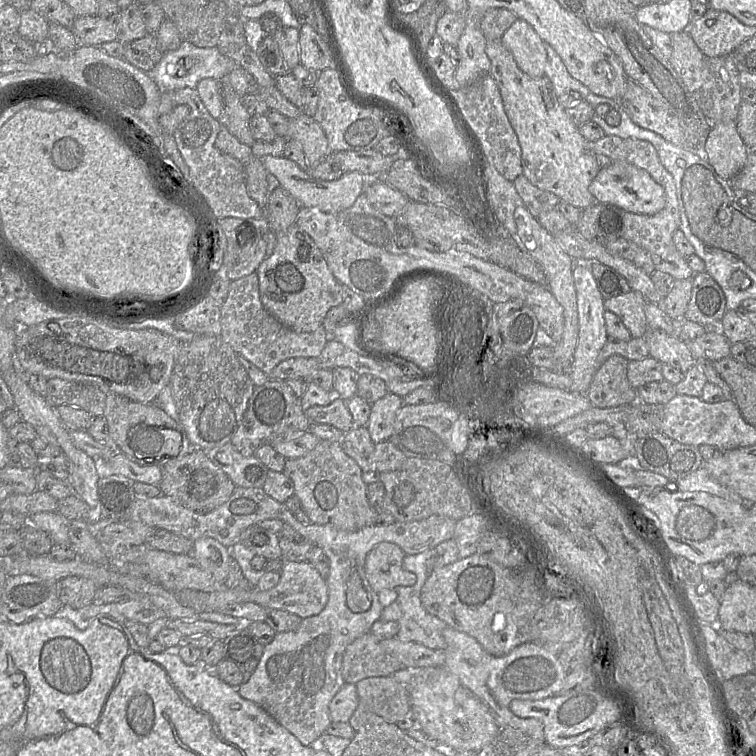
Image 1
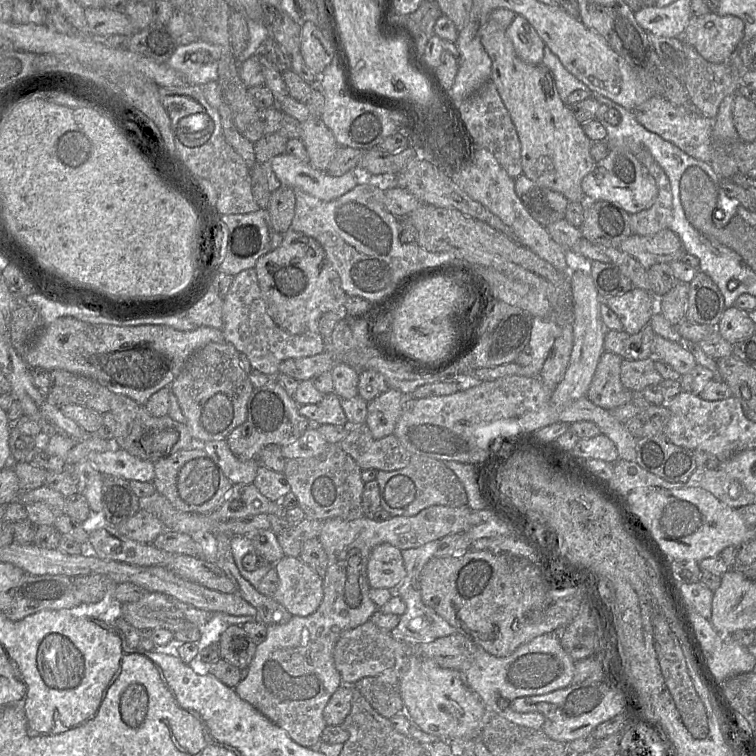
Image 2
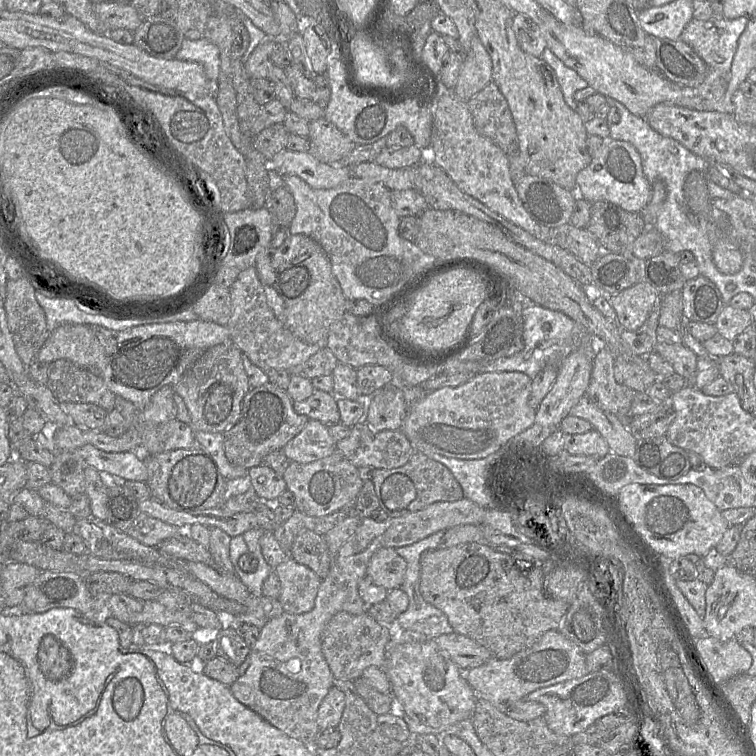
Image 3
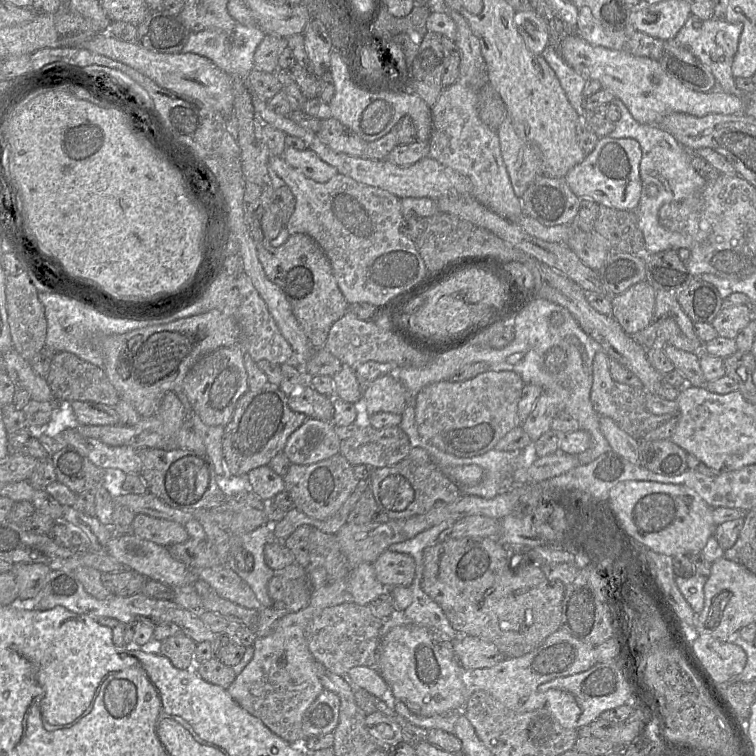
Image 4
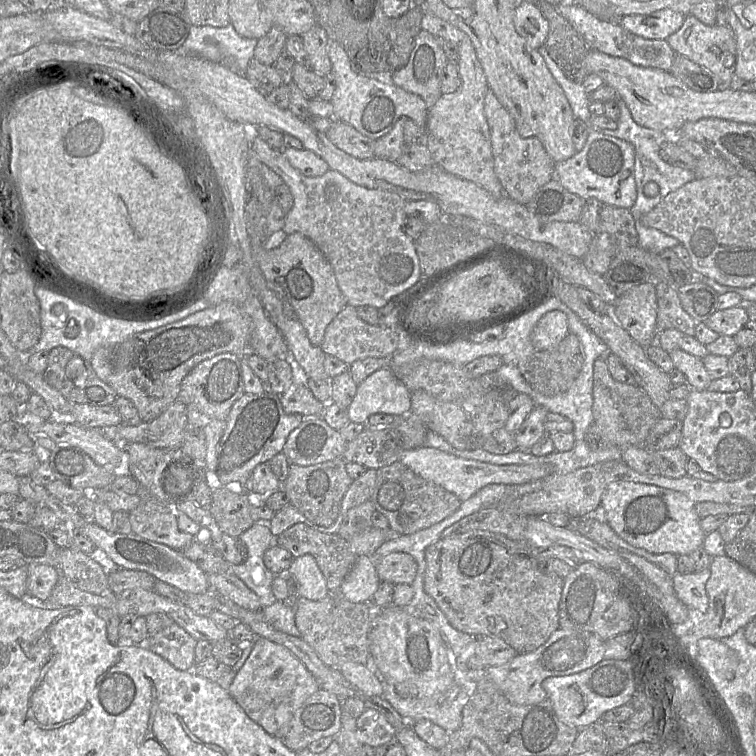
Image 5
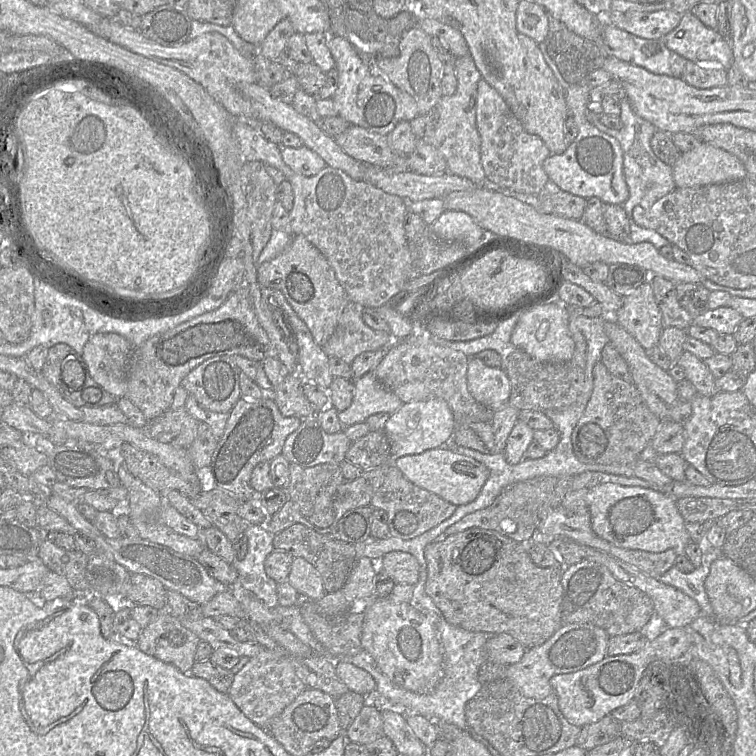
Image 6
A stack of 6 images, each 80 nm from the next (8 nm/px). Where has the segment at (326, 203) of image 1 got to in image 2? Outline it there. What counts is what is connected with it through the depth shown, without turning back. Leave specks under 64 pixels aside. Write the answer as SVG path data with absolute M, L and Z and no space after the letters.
M287 153L271 158L269 168L282 186L300 189L325 202L339 198L357 184L368 182L366 179L370 178L359 170L351 170L338 177L330 176L326 171L316 170L309 163Z

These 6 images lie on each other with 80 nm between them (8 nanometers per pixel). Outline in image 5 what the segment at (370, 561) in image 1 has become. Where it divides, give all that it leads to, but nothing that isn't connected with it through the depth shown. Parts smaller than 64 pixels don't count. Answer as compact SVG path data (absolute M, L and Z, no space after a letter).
M391 552L382 557L374 557L375 568L380 581L393 585L411 585L416 577L417 563L405 552Z

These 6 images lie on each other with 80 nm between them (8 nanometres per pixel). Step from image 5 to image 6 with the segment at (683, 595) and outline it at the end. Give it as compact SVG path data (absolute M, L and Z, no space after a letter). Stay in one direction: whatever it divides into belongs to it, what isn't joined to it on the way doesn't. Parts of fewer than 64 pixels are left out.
M708 547L705 553L702 554L701 565L692 572L683 573L673 565L658 580L679 589L694 599L701 608L700 615L714 616L704 582L710 571L711 563L721 556L724 556L721 548Z

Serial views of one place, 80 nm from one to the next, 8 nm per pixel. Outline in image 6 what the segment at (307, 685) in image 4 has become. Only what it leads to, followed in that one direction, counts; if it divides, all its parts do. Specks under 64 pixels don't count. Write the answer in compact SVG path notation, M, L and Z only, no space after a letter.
M262 649L259 654L250 658L239 672L234 674L228 695L246 717L267 731L269 722L306 688L306 685L296 675L288 658L276 655L268 649Z

